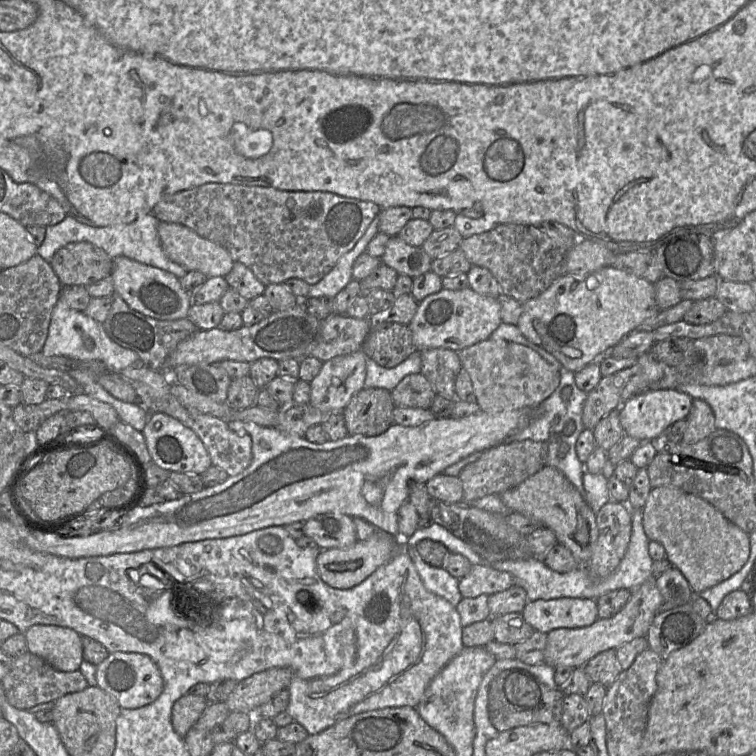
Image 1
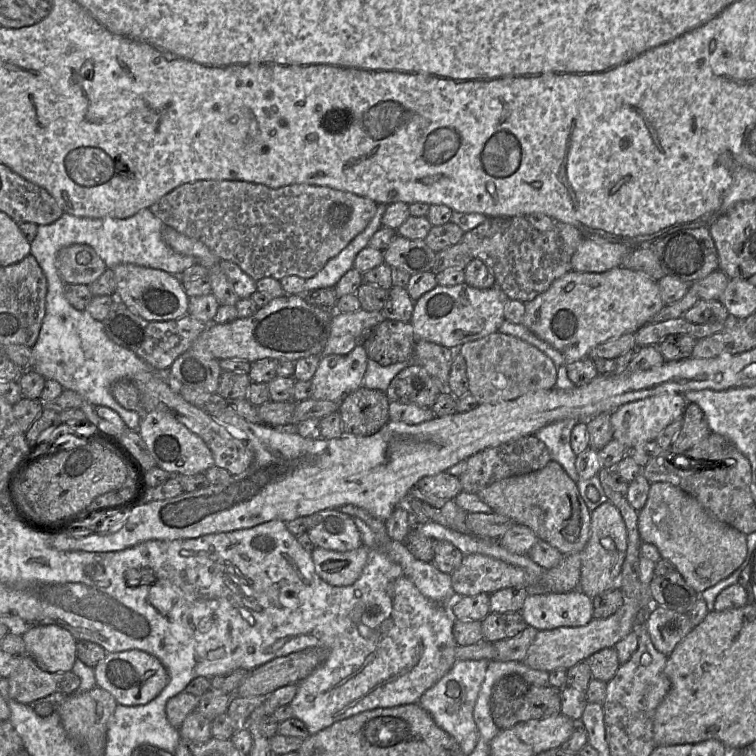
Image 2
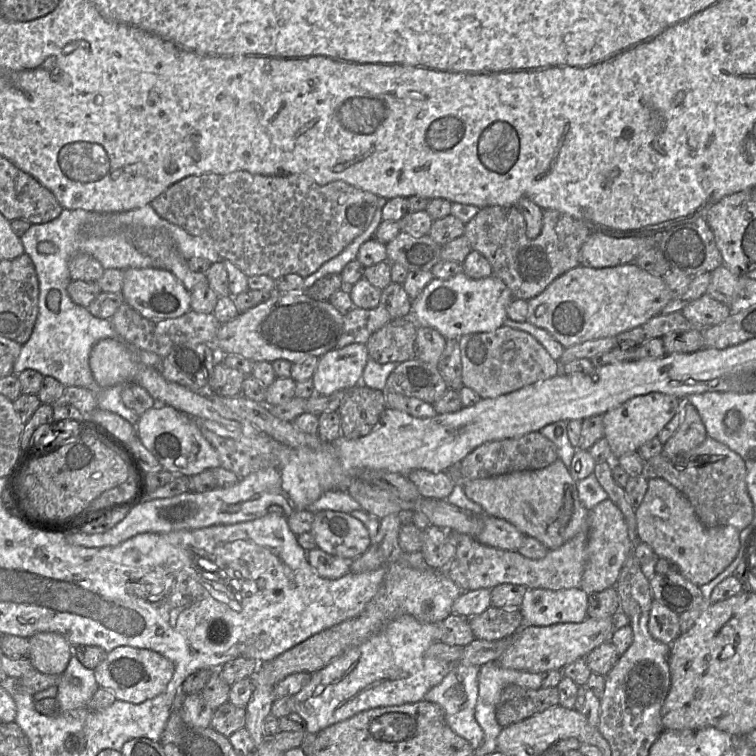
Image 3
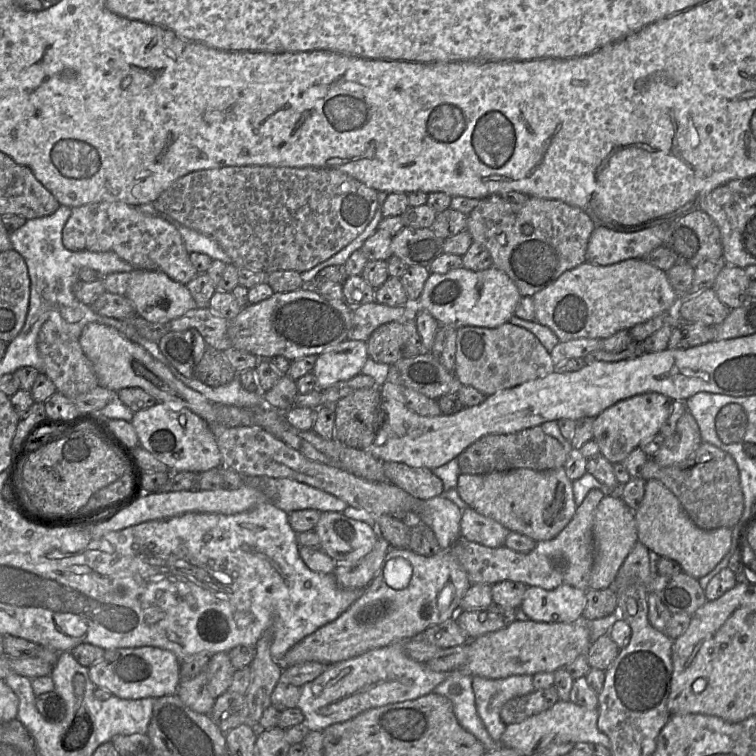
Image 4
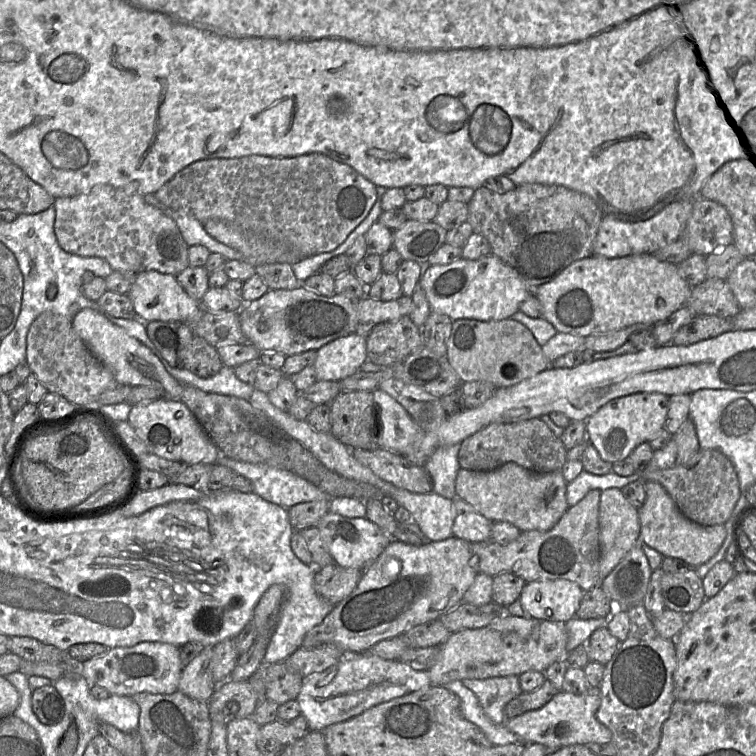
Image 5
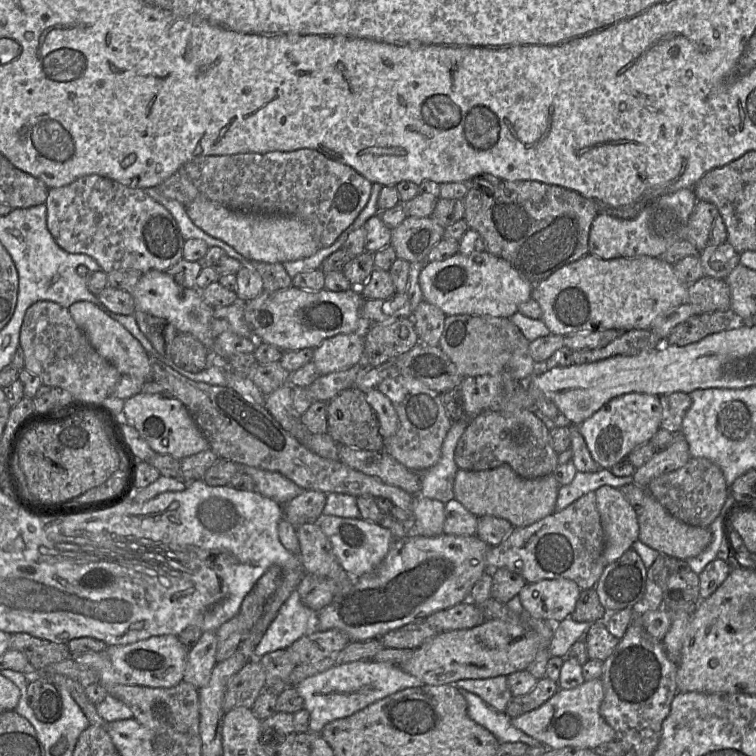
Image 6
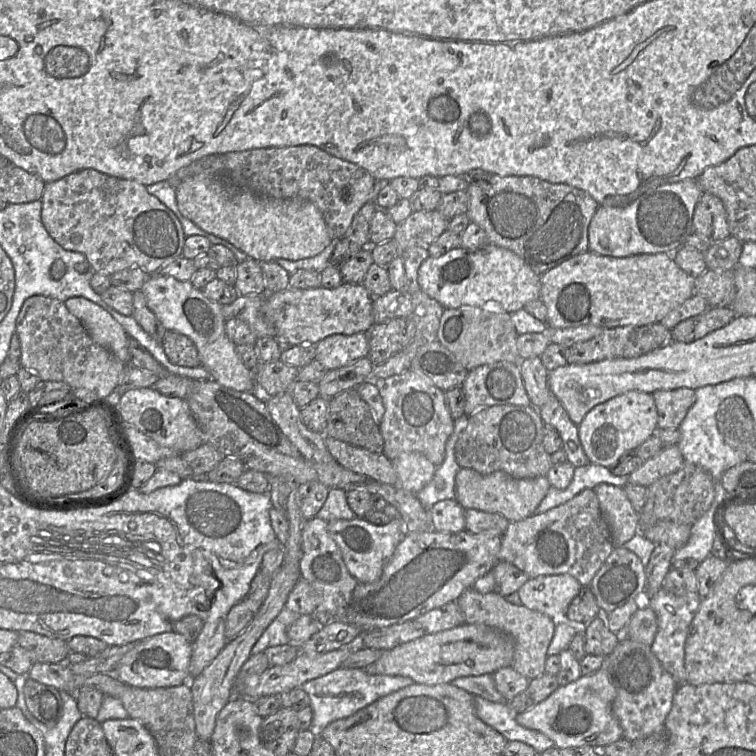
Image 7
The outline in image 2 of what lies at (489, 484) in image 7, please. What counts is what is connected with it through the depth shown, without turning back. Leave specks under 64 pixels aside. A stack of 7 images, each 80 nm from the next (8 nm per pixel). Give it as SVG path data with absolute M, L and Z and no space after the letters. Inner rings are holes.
M551 460L537 471L496 481L481 489L477 495L494 513L529 527L538 539L555 547L563 555L582 552L587 544L591 512L583 501L577 484L556 461Z

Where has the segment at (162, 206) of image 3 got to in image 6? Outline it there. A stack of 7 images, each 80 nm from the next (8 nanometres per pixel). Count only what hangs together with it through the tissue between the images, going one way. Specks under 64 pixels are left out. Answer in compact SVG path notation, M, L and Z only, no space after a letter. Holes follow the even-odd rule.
M309 148L289 152L250 152L198 157L182 165L169 178L157 185L161 195L180 202L184 207L194 200L208 200L241 213L298 217L310 226L320 248L331 246L355 221L369 200L371 187L372 183L352 167Z

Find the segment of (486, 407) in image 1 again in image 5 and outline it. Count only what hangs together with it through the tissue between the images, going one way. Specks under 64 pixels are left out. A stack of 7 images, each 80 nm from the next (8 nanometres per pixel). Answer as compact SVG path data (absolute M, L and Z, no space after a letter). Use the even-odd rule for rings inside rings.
M511 318L497 321L454 320L447 341L446 358L462 382L485 381L497 389L517 384L550 367L550 361L532 332Z

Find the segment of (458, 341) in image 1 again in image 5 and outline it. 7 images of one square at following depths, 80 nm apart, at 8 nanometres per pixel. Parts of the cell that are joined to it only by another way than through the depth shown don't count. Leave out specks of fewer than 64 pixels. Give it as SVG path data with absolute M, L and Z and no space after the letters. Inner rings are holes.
M491 254L476 260L461 258L447 265L430 266L421 275L419 285L431 311L445 314L452 321L497 321L511 318L519 310L520 304L533 294L512 268Z

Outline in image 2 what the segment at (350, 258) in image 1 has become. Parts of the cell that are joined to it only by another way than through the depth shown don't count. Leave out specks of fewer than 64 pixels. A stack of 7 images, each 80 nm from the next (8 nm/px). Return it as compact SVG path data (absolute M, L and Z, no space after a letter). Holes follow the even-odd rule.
M379 203L376 213L367 227L313 277L306 279L304 293L318 288L335 287L340 278L354 266L357 254L369 244L373 234L382 226L382 217L387 205Z

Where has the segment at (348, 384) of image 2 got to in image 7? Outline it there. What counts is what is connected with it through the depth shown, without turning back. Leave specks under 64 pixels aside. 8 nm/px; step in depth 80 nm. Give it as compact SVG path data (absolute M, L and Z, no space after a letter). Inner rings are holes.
M367 333L333 334L315 344L315 358L328 371L348 366L369 351Z

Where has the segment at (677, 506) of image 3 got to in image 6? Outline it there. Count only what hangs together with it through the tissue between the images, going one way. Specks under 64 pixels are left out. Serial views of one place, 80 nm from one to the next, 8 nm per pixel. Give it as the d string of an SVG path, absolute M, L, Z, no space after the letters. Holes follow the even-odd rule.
M646 492L644 504L636 511L639 524L639 539L647 546L657 550L664 556L682 560L693 558L701 554L712 541L709 528L688 525L672 516L651 494Z

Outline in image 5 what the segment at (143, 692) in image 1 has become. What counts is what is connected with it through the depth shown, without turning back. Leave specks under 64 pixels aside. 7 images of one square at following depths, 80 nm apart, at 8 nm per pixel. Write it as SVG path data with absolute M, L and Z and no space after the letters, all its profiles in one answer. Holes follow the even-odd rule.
M144 641L130 647L115 647L104 654L82 662L82 677L90 687L94 685L105 688L110 694L132 696L141 692L153 694L170 694L178 690L183 665L180 660L180 648L171 643Z

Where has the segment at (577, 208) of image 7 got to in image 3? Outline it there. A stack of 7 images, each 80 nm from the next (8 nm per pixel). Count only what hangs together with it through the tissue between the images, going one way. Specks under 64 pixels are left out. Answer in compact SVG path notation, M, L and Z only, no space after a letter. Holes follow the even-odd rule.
M493 205L480 208L475 217L465 225L464 235L472 250L480 252L490 262L493 275L508 286L514 299L528 301L541 294L556 278L580 265L580 250L591 230L582 221L554 209L543 210L543 225L539 236L530 239L526 229L526 220L516 206Z

